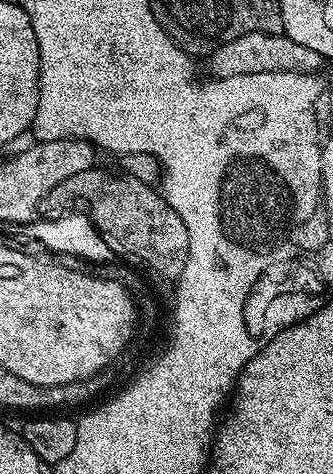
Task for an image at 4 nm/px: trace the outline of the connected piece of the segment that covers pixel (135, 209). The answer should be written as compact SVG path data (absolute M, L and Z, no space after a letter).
M94 166L83 170L83 174L71 174L67 182L59 182L43 202L39 202L38 213L42 217L57 217L70 207L72 200L81 199L83 203L89 204L87 215L93 221L95 227L105 237L110 244L111 250L117 258L124 258L134 265L143 266L146 273L154 272L157 276L170 276L176 278L180 276L183 266L187 262L189 253L189 239L187 238L187 226L175 214L175 210L164 195L156 187L148 188L141 180L136 180L133 176L112 176L109 172L100 172L100 167Z

